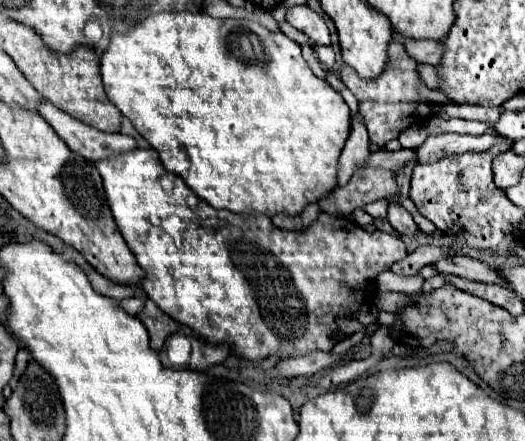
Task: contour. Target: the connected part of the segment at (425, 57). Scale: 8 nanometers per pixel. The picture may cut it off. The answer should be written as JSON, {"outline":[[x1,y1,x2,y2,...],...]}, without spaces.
{"outline":[[394,33,396,39,400,39,404,43,404,47,408,49,408,53,418,61,418,63,428,63,428,65,440,65,440,43,436,41,416,41,416,39,406,39,398,33]]}

